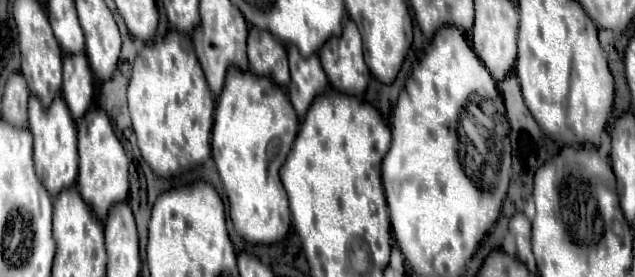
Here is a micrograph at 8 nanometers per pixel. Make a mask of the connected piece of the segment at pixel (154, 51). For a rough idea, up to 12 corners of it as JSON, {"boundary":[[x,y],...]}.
{"boundary":[[188,34],[142,48],[128,106],[168,178],[210,158],[214,98]]}

